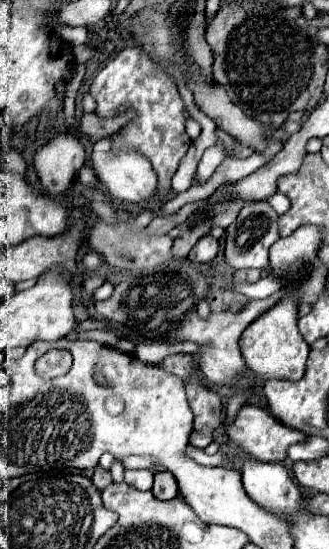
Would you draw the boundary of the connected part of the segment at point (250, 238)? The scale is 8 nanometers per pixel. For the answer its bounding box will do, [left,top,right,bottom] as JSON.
[225,201,279,269]

